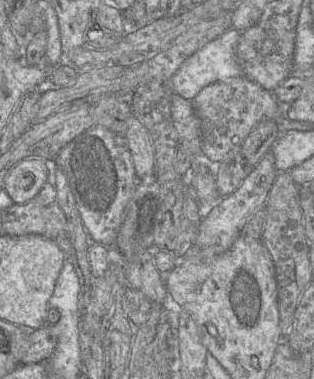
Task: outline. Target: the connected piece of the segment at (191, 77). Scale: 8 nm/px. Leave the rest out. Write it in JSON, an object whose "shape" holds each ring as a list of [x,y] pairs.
{"shape":[[[231,28],[190,56],[170,79],[174,92],[184,99],[192,100],[205,86],[213,82],[243,76],[236,59],[239,36],[240,32]]]}

